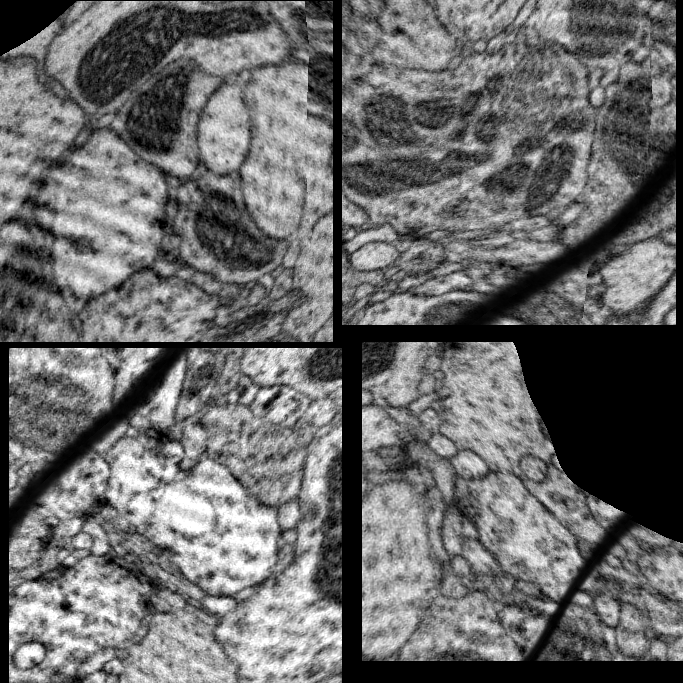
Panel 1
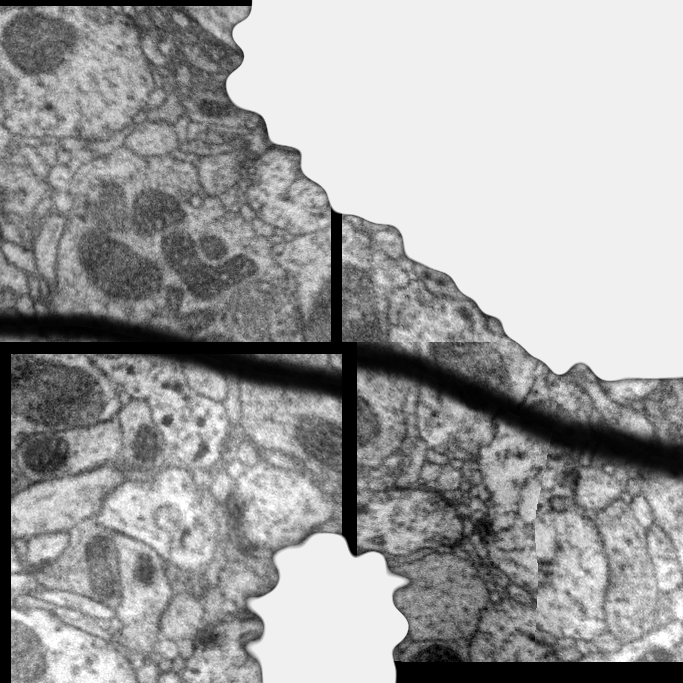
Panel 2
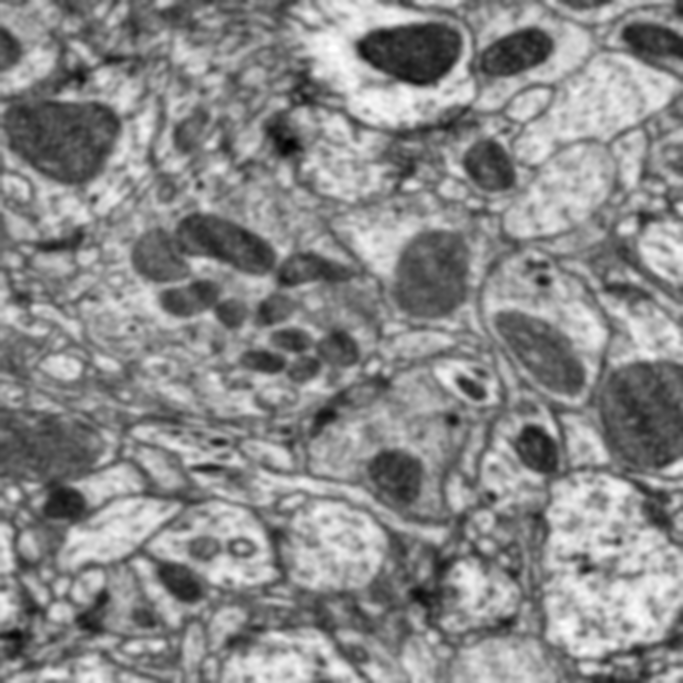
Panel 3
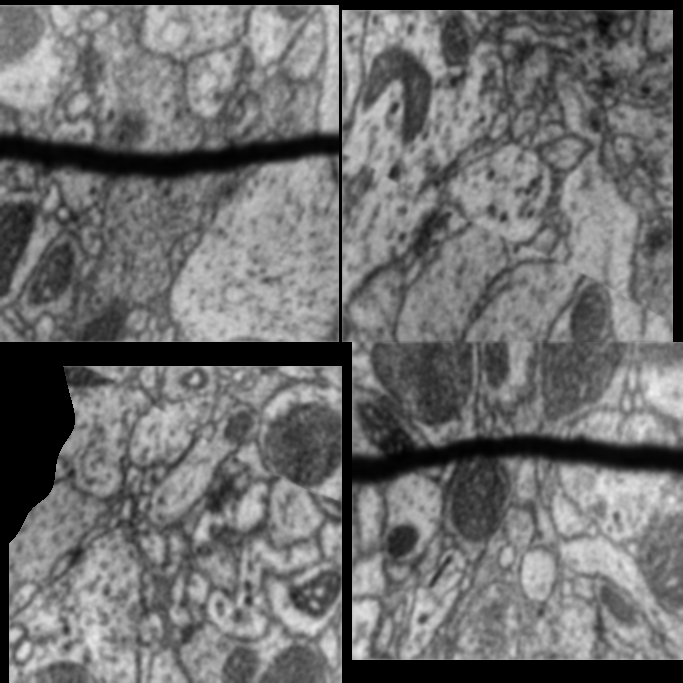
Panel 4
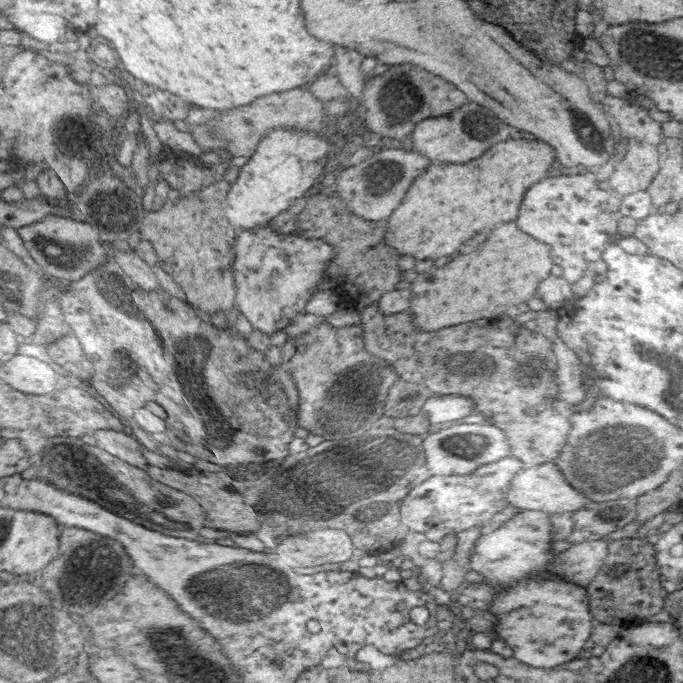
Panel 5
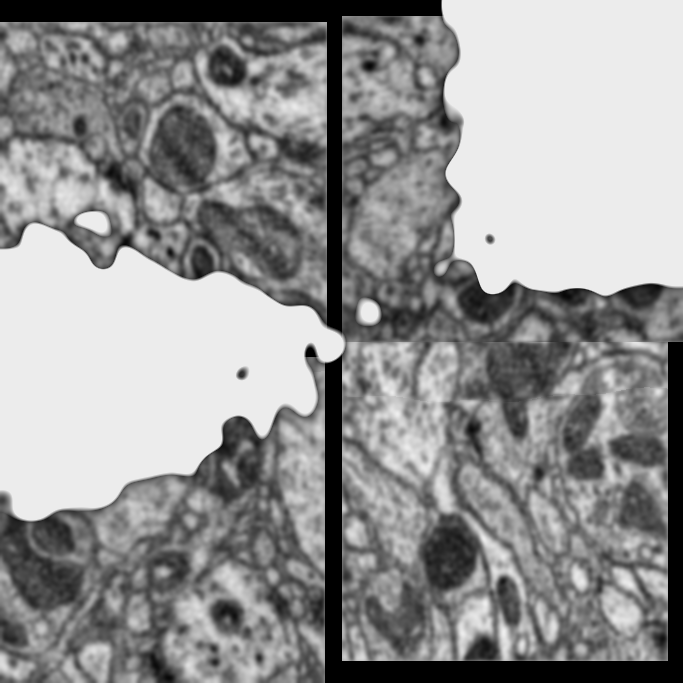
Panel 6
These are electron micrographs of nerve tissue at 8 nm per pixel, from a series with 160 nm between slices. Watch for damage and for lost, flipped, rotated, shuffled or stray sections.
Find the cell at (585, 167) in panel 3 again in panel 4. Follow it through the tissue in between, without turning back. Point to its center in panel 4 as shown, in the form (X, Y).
(433, 314)

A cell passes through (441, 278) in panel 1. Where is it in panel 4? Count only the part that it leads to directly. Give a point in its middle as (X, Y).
(436, 592)

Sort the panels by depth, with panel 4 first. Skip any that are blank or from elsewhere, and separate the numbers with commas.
4, 5, 6, 1, 2, 3

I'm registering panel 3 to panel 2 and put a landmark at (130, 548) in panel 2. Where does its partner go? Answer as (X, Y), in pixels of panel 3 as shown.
(161, 580)

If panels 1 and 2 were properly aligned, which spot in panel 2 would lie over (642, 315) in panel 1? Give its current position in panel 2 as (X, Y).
(263, 539)

